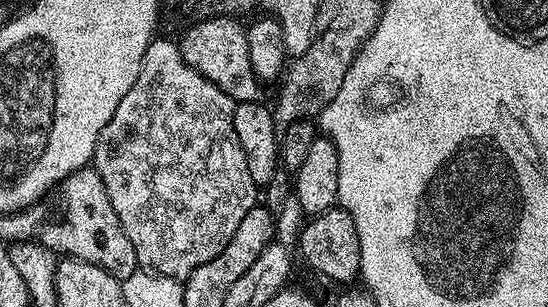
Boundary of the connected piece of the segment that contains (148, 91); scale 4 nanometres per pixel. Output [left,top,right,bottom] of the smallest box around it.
[93,38,257,280]

